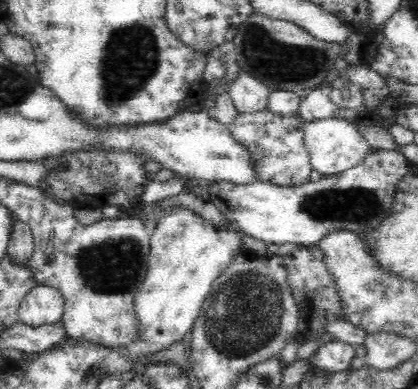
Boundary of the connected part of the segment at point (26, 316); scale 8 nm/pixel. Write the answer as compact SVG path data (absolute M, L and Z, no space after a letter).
M38 284L18 306L18 322L37 328L43 323L59 323L63 296L59 290Z

